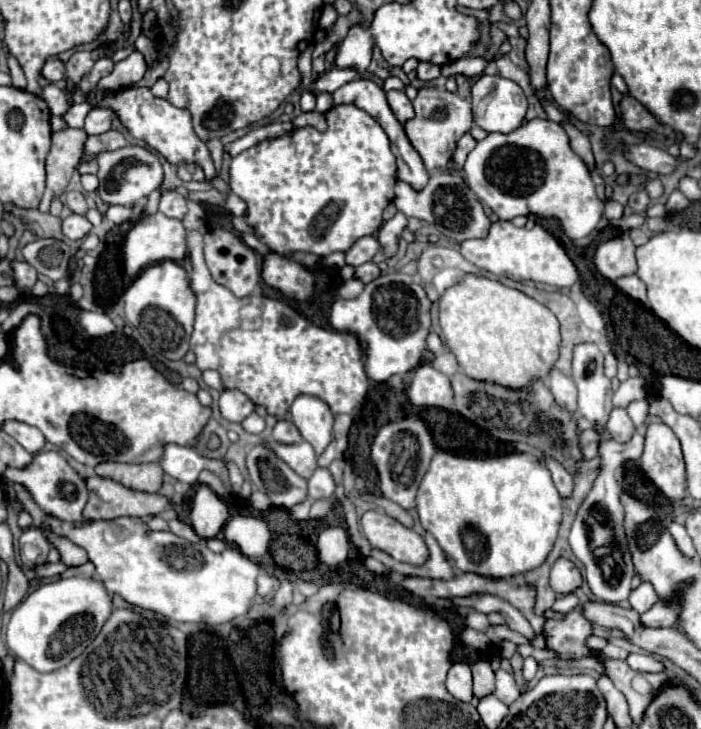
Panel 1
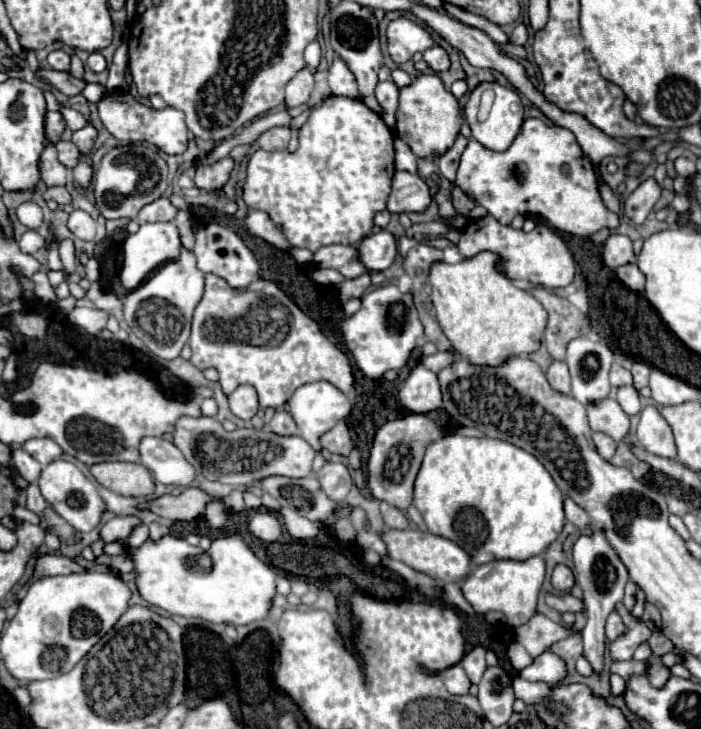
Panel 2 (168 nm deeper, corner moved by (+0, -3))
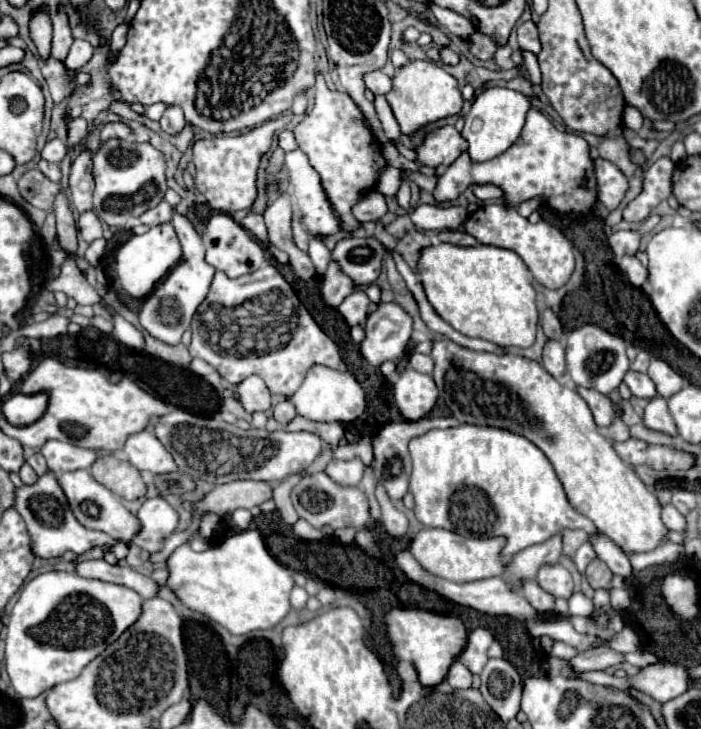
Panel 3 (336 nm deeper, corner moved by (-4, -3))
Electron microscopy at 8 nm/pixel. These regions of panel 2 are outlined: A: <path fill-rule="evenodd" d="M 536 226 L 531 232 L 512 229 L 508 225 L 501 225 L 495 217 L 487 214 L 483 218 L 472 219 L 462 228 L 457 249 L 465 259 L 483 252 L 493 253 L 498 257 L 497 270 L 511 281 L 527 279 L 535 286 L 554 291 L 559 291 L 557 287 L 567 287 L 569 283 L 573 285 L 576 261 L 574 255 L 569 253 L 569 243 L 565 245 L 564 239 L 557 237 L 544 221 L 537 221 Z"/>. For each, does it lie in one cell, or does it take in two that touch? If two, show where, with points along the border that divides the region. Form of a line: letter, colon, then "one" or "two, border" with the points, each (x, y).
A: one

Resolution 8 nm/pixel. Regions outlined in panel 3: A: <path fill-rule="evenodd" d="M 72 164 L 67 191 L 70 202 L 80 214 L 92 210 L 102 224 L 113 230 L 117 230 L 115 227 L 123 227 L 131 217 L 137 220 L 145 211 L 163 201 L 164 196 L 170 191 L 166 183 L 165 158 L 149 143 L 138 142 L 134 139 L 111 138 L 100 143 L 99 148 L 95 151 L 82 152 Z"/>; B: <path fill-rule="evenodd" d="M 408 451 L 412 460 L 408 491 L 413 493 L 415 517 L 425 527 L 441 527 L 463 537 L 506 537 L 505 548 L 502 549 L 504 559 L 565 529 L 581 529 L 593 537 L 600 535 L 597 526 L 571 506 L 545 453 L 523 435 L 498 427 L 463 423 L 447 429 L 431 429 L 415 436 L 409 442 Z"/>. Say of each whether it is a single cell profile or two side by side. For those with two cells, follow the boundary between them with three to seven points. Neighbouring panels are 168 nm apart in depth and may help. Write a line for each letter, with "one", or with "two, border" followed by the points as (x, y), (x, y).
A: two, border (89, 151), (91, 175), (94, 183), (92, 209)
B: one

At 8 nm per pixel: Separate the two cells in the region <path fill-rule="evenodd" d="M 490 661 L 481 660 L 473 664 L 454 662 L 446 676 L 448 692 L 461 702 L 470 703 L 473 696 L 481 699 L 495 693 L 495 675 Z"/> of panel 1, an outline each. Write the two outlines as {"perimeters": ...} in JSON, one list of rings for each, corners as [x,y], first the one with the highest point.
{"perimeters":[[[[481,660],[470,664],[473,695],[479,699],[487,696],[487,694],[495,693],[495,675],[489,662],[489,660]]],[[[454,662],[446,676],[448,692],[461,702],[470,703],[473,698],[472,671],[466,662]]]]}

